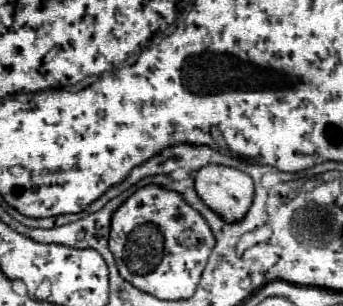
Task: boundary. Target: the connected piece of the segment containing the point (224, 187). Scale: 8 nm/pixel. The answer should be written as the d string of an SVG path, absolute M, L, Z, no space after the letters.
M206 165L194 175L198 197L210 207L222 221L242 221L254 199L254 181L248 173L222 167Z

